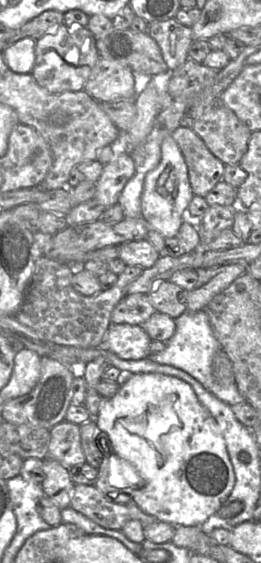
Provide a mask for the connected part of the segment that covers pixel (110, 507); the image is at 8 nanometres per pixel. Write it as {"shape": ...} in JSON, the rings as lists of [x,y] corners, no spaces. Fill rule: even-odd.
{"shape":[[[75,484],[70,506],[108,529],[122,530],[131,520],[126,505],[109,501],[95,485]]]}

